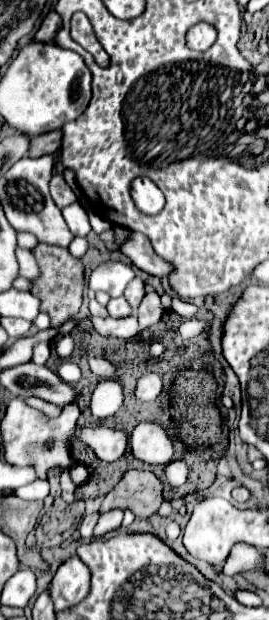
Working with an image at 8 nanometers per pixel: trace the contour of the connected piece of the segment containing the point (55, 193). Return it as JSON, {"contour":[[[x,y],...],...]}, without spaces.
{"contour":[[[55,174],[55,176],[51,178],[49,188],[51,188],[51,196],[53,196],[53,200],[55,200],[55,204],[57,204],[59,208],[65,208],[65,206],[69,206],[69,204],[73,204],[73,202],[77,200],[75,192],[65,184],[63,176],[59,176],[59,174]]]}

